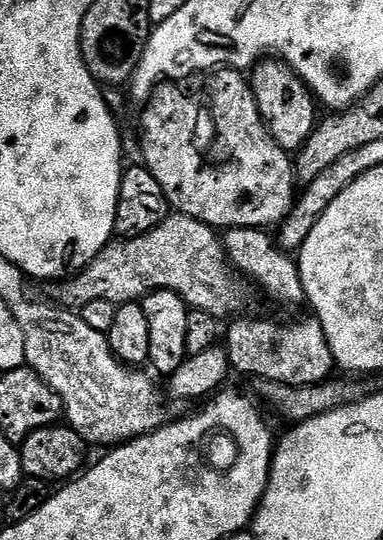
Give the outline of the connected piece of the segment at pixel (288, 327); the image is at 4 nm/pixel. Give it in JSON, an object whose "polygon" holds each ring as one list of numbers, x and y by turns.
{"polygon":[[308,316,300,322,270,322,267,318,239,321,243,320,230,323,231,331,225,341,227,361,234,373,236,370,263,382,280,382,286,386,312,386,332,377,336,369,335,357,318,318]]}

